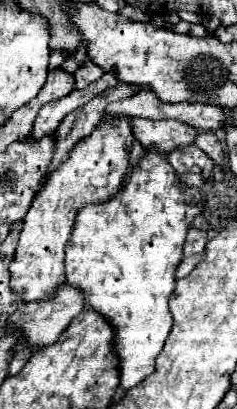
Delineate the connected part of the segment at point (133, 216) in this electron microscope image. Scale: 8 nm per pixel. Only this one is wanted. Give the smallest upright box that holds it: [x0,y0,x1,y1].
[66,149,204,391]

